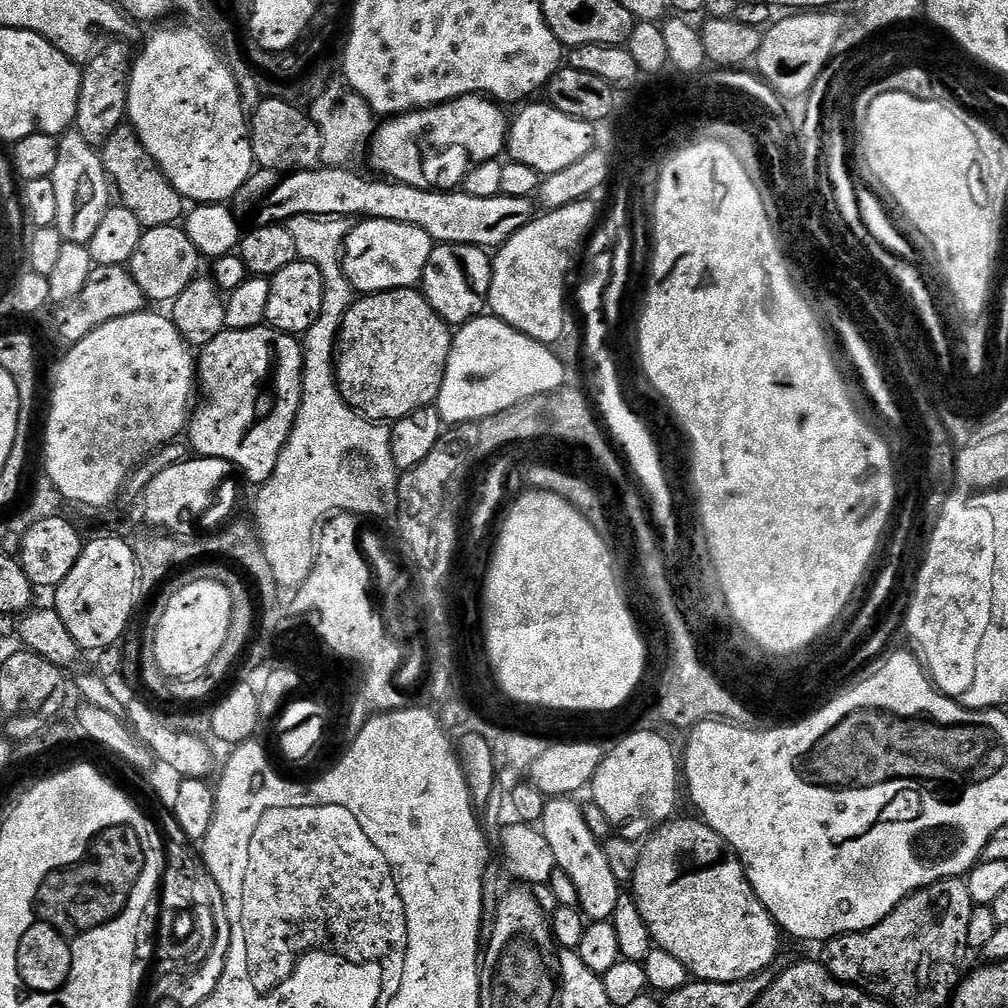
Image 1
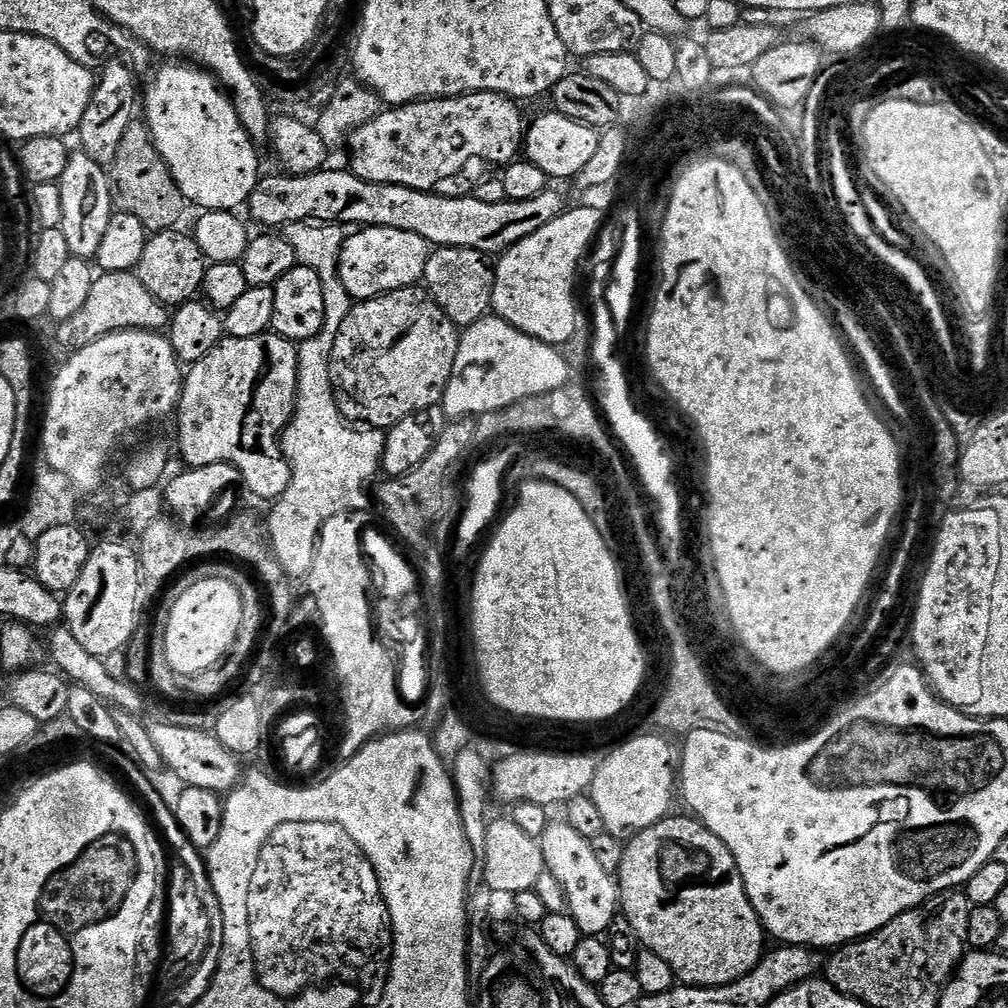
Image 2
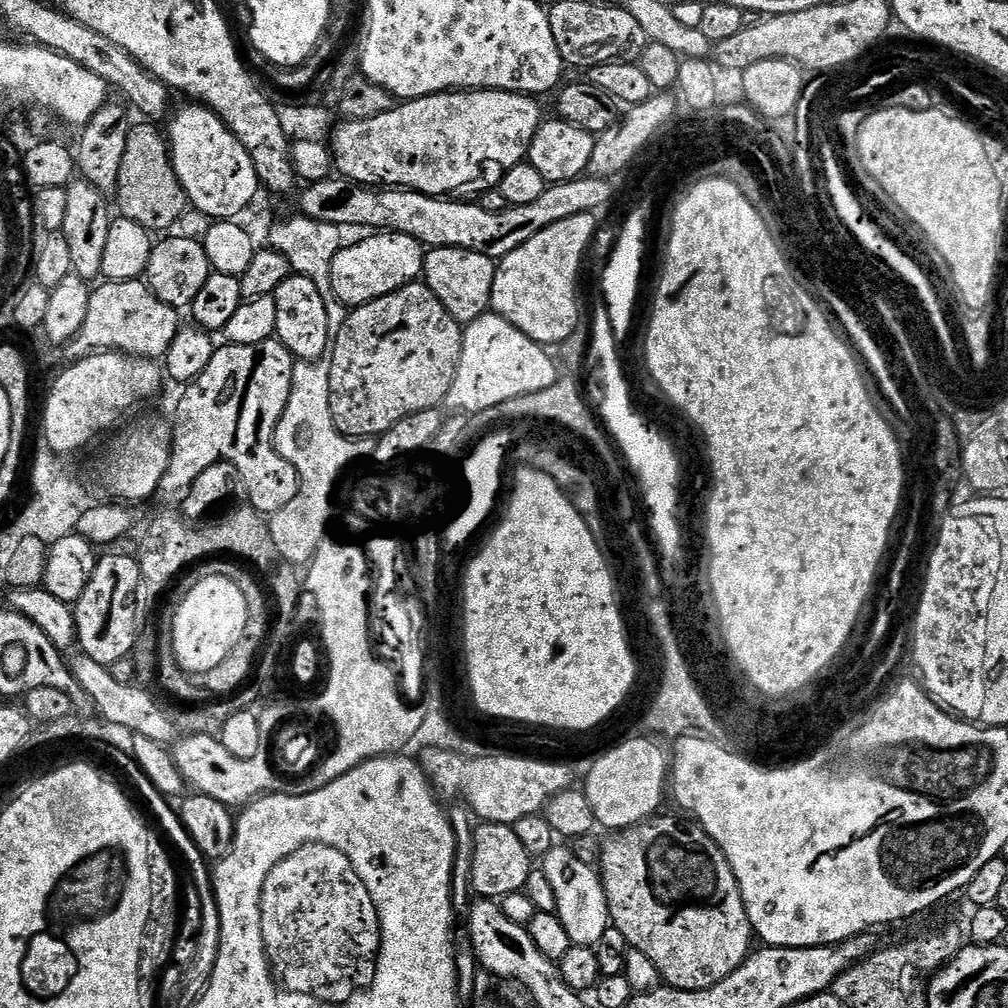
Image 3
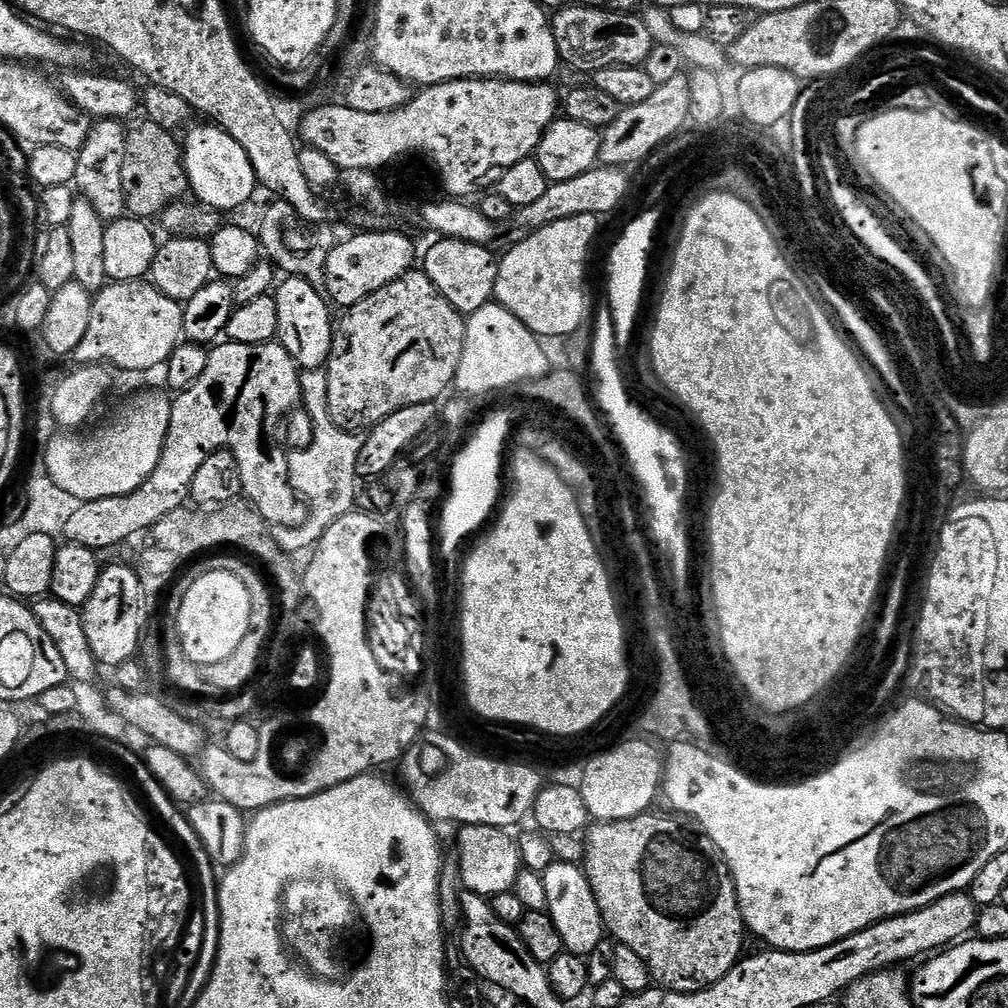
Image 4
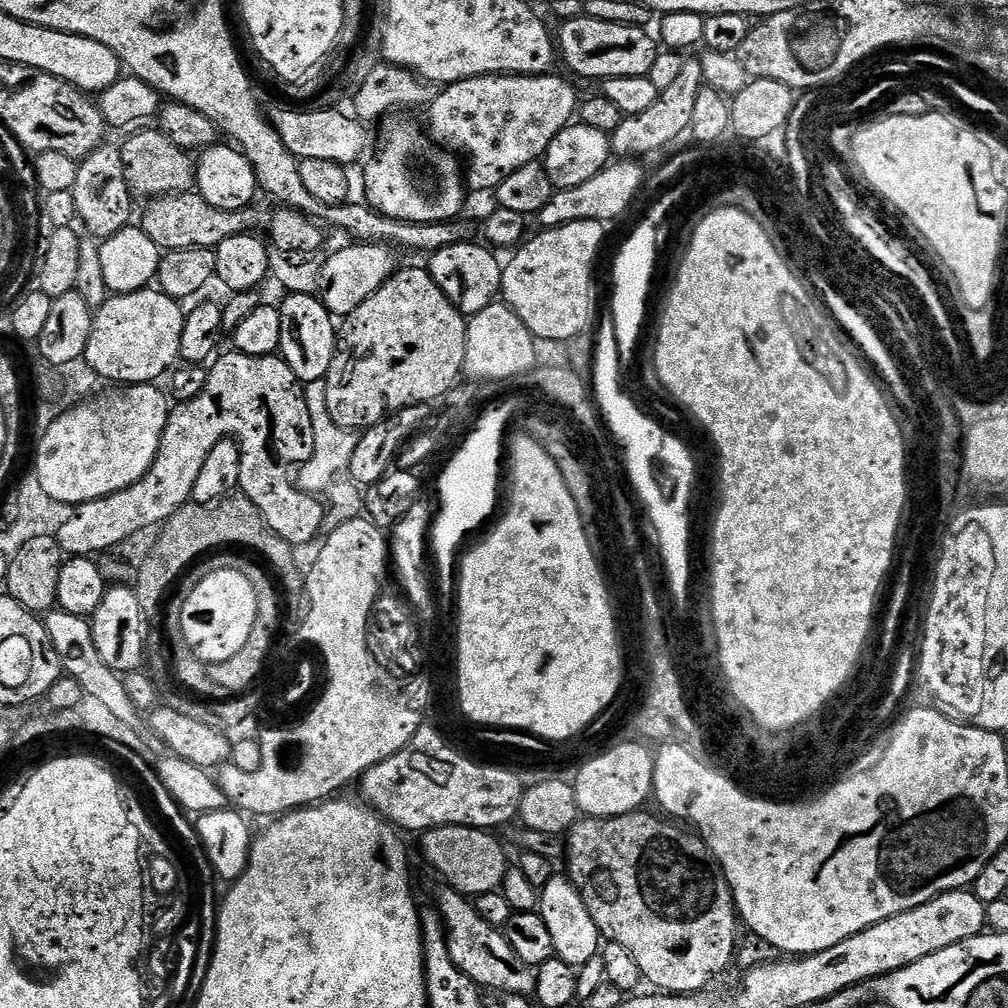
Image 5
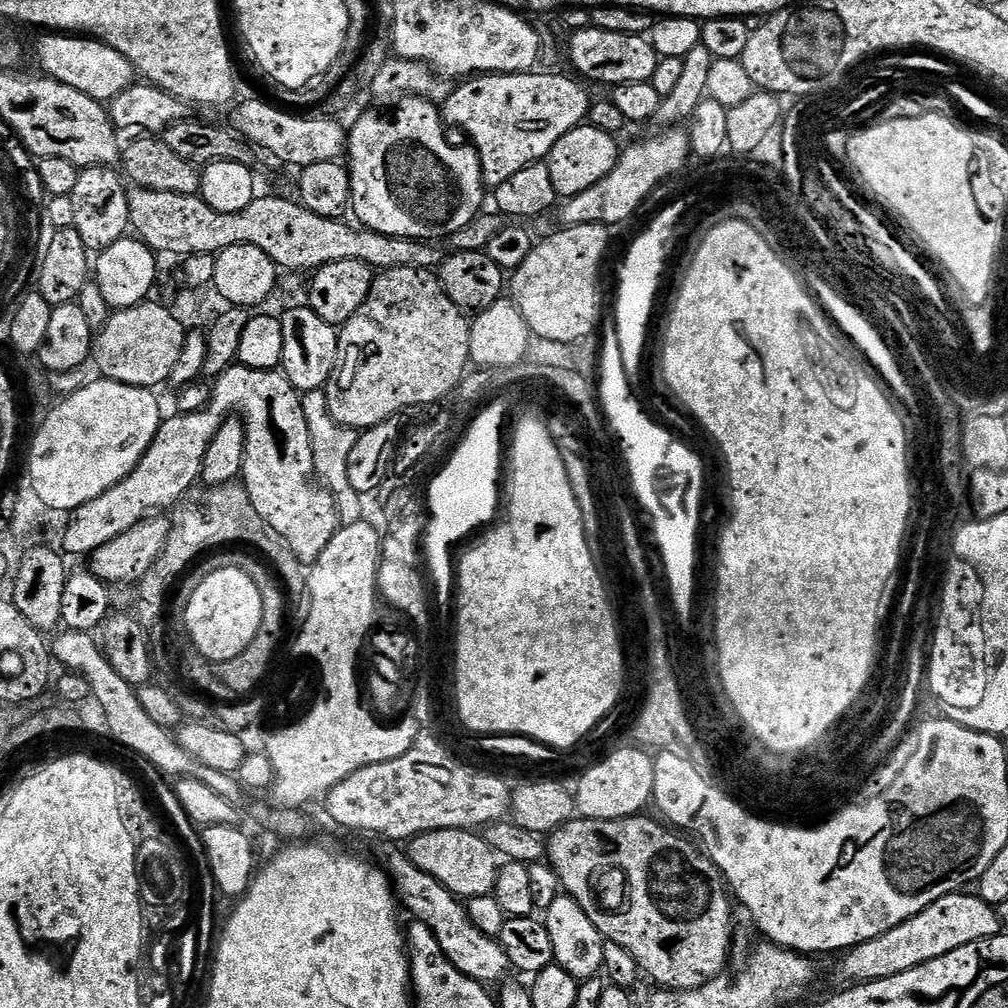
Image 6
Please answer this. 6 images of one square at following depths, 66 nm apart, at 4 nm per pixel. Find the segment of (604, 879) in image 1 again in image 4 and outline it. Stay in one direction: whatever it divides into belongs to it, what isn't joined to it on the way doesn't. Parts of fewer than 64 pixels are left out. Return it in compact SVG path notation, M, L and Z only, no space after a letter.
M557 862L542 875L546 886L547 913L554 922L565 949L585 958L591 956L599 944L605 943L606 929L602 914L598 910L598 902L594 898L594 890L590 890L590 882L583 867Z

